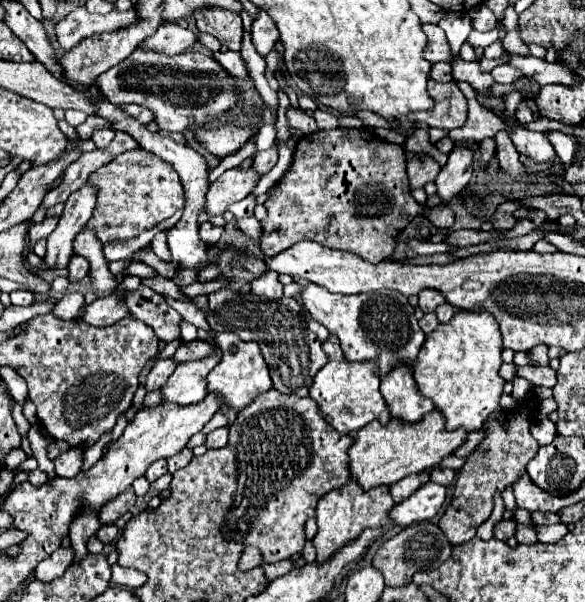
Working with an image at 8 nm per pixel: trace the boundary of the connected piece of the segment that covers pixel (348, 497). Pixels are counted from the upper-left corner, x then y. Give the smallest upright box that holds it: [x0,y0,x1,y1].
[312,480,394,564]

